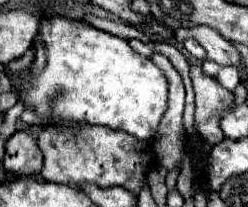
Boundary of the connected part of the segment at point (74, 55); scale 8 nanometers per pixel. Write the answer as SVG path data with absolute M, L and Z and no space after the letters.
M50 16L42 20L38 36L34 38L34 48L36 56L32 62L32 70L22 80L22 94L16 92L18 100L22 100L26 106L34 106L38 114L48 118L52 114L54 118L68 122L108 126L112 130L124 130L138 140L156 138L160 120L168 110L168 78L150 58L132 50L126 40L102 32L88 22L78 22L64 16Z

